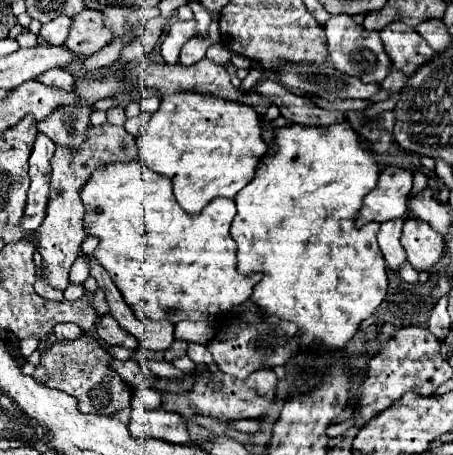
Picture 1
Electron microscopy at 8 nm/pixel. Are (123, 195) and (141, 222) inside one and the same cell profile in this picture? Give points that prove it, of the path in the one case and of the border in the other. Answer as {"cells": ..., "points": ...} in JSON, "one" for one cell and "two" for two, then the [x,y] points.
{"cells":"one","points":[[134,202]]}

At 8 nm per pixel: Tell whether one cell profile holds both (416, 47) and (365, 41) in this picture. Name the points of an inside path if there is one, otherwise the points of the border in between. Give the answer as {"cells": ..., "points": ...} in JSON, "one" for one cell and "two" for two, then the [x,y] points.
{"cells":"two","points":[[379,31],[386,54],[388,54],[388,56],[390,57],[393,67]]}

